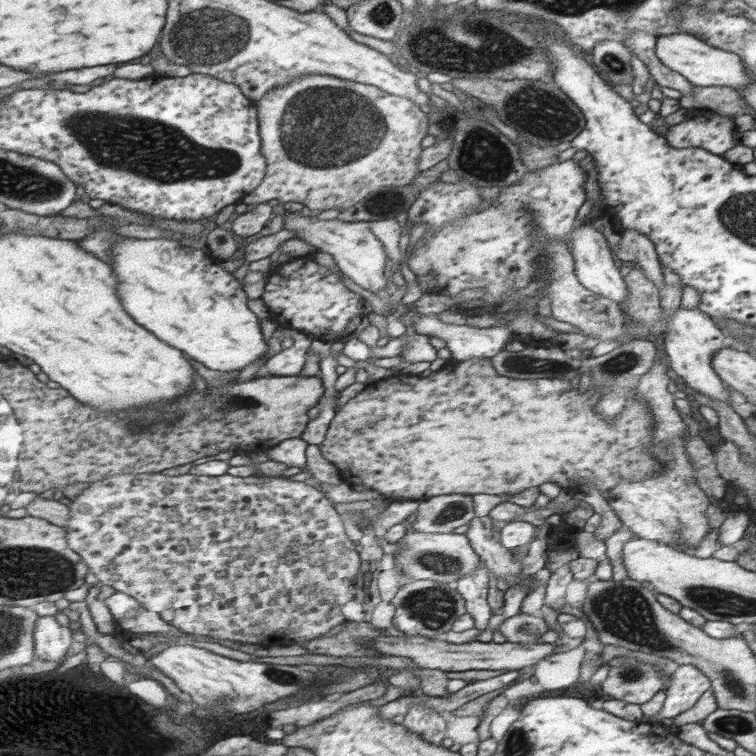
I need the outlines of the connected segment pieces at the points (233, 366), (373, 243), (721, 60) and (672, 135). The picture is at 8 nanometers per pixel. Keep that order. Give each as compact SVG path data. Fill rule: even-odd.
M160 237L117 240L113 246L113 267L119 275L120 295L123 296L128 313L141 326L146 326L147 330L212 370L240 372L246 366L264 359L264 356L265 367L270 359L266 357L270 346L262 332L262 320L248 306L250 299L243 281L236 278L221 261L216 260L202 244L201 250L197 250L198 245L195 245L192 247L196 247L196 250L190 252L184 246L182 242Z
M302 211L285 212L285 224L288 230L306 242L311 242L318 251L333 255L339 268L361 288L372 291L375 295L387 287L384 268L386 248L370 230L369 221L346 222L338 218L320 220L320 217L304 216Z
M688 32L660 35L656 39L655 53L664 66L680 73L692 86L726 86L736 90L744 90L750 86L751 78L747 76L737 54L714 48Z
M689 110L684 121L669 127L665 137L676 148L700 147L721 156L740 144L734 115Z

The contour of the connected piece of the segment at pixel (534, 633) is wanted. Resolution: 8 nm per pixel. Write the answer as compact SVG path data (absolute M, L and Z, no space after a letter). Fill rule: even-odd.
M519 612L499 625L499 631L508 642L536 643L548 629L543 617L539 614Z

